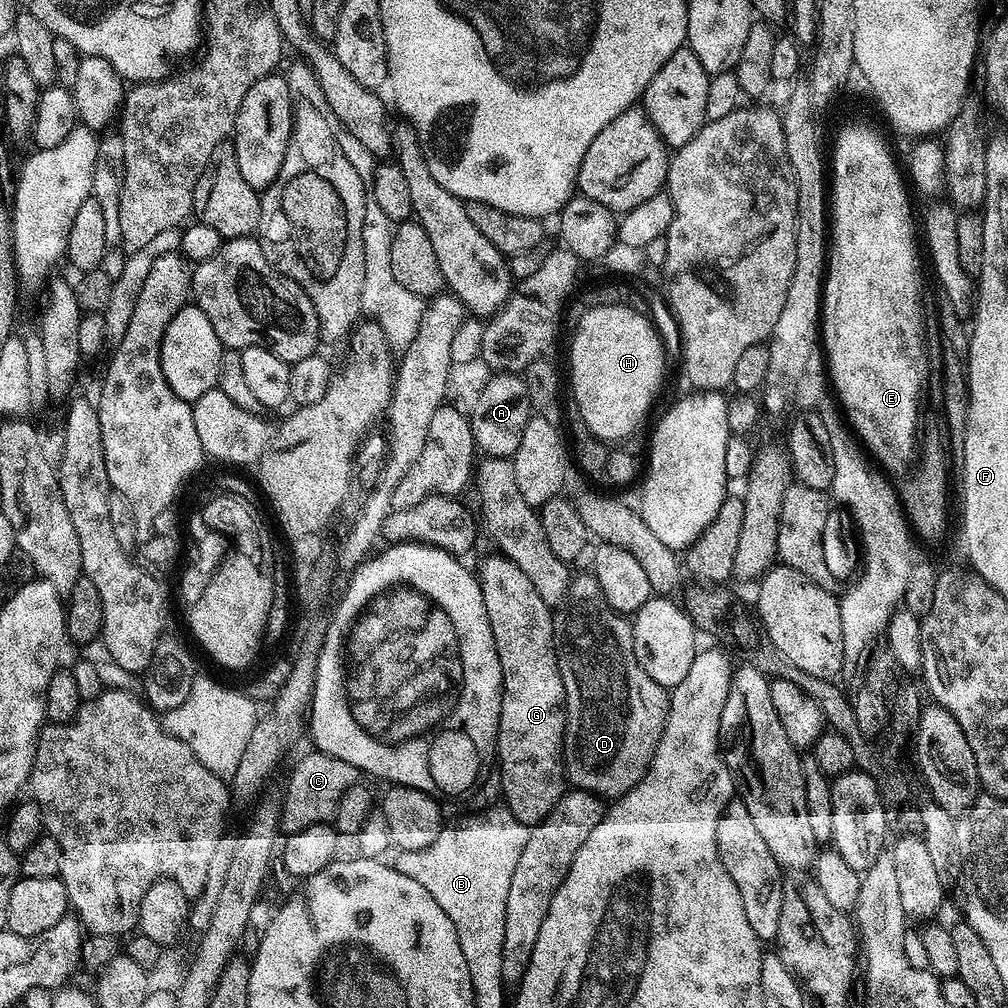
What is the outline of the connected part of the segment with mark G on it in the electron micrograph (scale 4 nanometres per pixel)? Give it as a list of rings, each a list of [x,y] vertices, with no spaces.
[[[499,554],[491,555],[481,562],[478,579],[482,590],[482,602],[486,602],[486,618],[490,618],[490,630],[494,634],[494,646],[498,650],[498,662],[502,666],[502,682],[504,683],[504,692],[500,695],[495,763],[498,768],[500,764],[500,788],[504,791],[505,800],[503,800],[503,803],[508,811],[514,814],[514,818],[518,822],[531,826],[542,823],[550,814],[550,810],[554,810],[554,806],[566,791],[566,777],[564,775],[564,687],[562,686],[562,674],[558,670],[558,658],[552,641],[553,609],[546,602],[542,602],[542,597],[538,595],[538,590],[534,590],[530,578],[526,578],[526,574],[522,574],[522,570],[518,570],[518,566],[514,566],[514,562],[510,562],[506,557]]]

